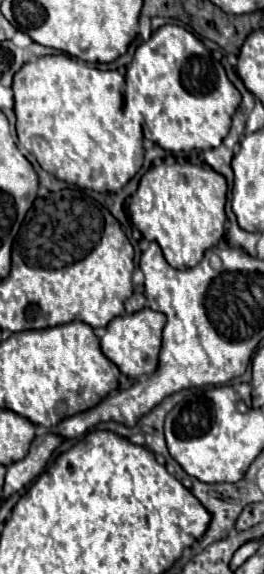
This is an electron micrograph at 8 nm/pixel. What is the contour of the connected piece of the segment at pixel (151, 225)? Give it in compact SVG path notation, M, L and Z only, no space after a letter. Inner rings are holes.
M173 163L149 169L131 197L129 215L145 239L159 243L167 263L175 269L195 267L205 249L215 247L225 235L227 181L211 167Z

